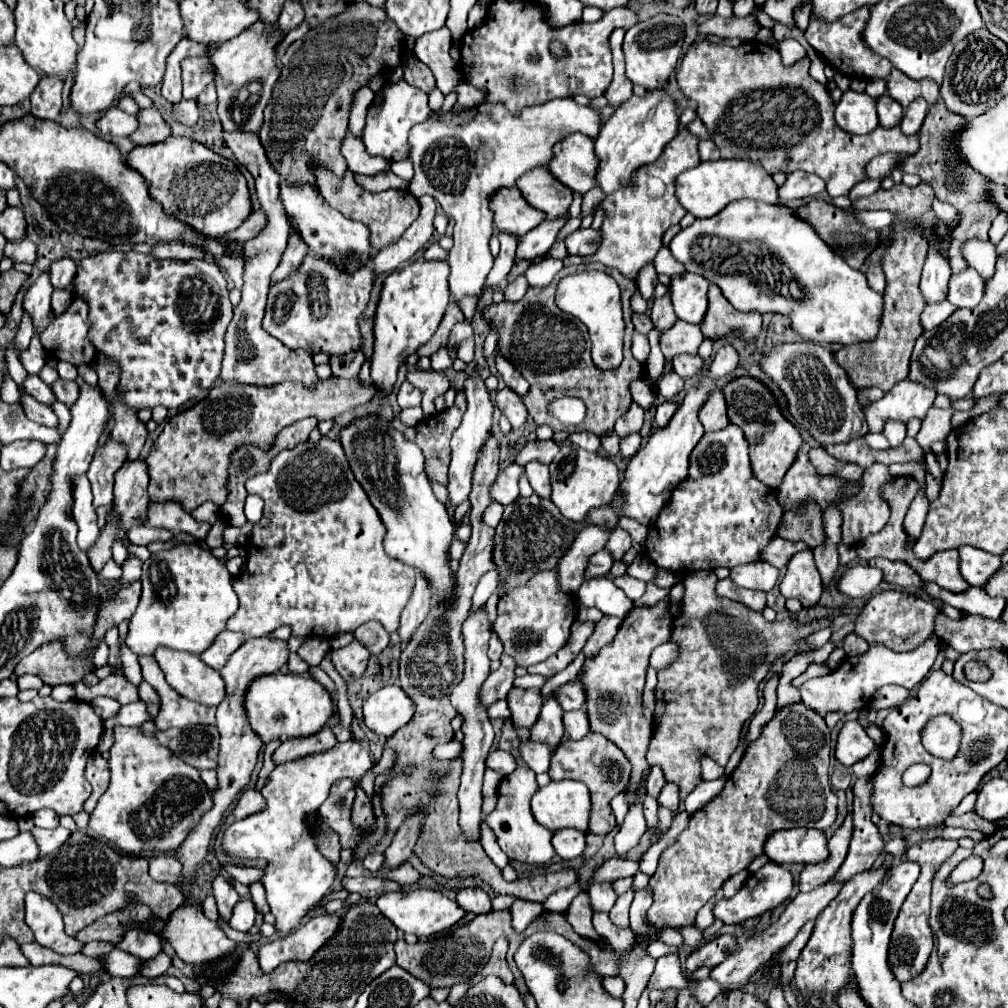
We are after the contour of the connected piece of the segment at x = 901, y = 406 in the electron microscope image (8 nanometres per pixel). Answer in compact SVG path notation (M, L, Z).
M902 380L888 390L880 400L864 408L870 432L882 432L888 420L908 422L910 418L923 420L932 408L936 390L920 386L918 382Z

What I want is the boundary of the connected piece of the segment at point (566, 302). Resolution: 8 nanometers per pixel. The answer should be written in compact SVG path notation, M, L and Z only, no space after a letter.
M604 272L570 274L560 280L555 302L560 306L560 310L582 320L588 328L592 338L592 360L596 362L596 366L602 366L602 370L610 370L622 362L625 323L620 306L620 288L612 276Z

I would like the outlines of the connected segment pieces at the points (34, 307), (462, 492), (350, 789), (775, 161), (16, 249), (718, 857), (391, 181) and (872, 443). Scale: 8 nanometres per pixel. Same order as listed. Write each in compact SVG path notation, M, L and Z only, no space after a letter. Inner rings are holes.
M42 274L34 282L34 286L30 286L28 292L26 292L24 310L32 318L36 336L40 336L54 322L54 314L52 314L52 308L50 308L50 296L52 296L52 286L48 282L48 274Z
M476 374L470 376L464 384L466 390L466 398L468 398L468 410L462 418L462 424L458 426L458 430L452 436L452 462L450 462L450 482L448 482L448 492L450 492L450 518L454 520L454 508L458 504L462 504L464 500L468 500L470 492L472 492L472 474L474 474L474 466L476 466L476 458L482 454L482 448L486 446L490 434L492 434L492 414L494 414L494 404L486 392L484 380L480 380Z
M342 778L334 782L332 794L320 806L324 824L330 826L340 836L340 844L346 850L350 846L350 832L354 830L352 820L350 820L352 802L354 802L354 782L350 778Z
M700 40L696 46L692 46L682 58L682 64L676 72L676 80L682 94L688 100L696 102L696 114L708 128L710 138L714 140L700 140L700 158L718 160L722 156L734 160L752 160L760 162L768 174L790 174L794 170L804 170L820 176L826 182L828 194L836 198L846 196L856 182L864 180L864 166L874 156L884 152L914 154L918 150L918 136L904 136L900 128L878 128L868 136L854 136L844 130L836 130L834 102L828 94L828 88L816 82L808 70L810 60L798 60L794 66L784 66L776 50L772 50L770 46L760 46L754 40L744 42L738 48L712 46L706 40Z
M24 238L24 242L18 242L18 244L8 242L4 254L14 262L28 262L28 264L36 262L36 246L28 238Z
M804 702L788 704L774 712L774 718L762 728L758 740L750 742L742 762L726 780L724 790L708 802L704 808L690 816L688 828L680 832L678 840L668 846L658 862L656 874L650 878L654 904L648 910L648 920L656 928L688 926L694 924L696 912L718 892L718 888L740 870L748 868L754 856L762 854L762 844L768 834L780 828L820 828L826 830L834 824L838 812L838 800L830 786L828 758L832 750L830 730L820 714L808 708Z
M388 172L386 176L380 176L380 178L368 178L368 176L354 176L354 180L368 192L384 192L384 190L390 190L390 188L408 188L408 182L400 180L396 174Z
M866 434L864 438L866 438L866 442L868 442L868 446L870 446L870 448L888 450L888 440L886 440L886 436L884 436L884 434Z

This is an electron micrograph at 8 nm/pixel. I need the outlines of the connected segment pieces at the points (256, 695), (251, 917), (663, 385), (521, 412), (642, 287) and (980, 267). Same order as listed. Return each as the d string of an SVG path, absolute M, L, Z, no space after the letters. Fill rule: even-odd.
M272 674L268 678L258 678L248 692L246 706L252 728L256 728L262 742L286 742L290 738L314 736L336 716L336 704L330 692L308 674Z
M244 898L240 900L236 906L234 906L234 914L232 914L232 920L228 922L234 930L240 930L240 932L248 932L252 926L254 926L254 920L256 920L256 908L254 908L254 902L250 898Z
M676 372L664 374L664 378L660 378L660 382L656 382L656 392L664 400L672 400L682 388L684 388L684 380Z
M510 388L498 390L498 394L496 394L496 404L498 404L498 408L502 410L502 414L510 420L512 430L518 430L520 426L526 424L526 418L528 418L526 406L524 406L522 398L516 396Z
M648 266L648 270L644 270L644 274L640 274L640 278L636 280L636 284L638 284L638 290L640 290L640 294L642 294L642 298L644 300L650 300L652 298L652 294L654 294L654 286L656 286L656 270L654 270L654 266Z
M970 240L966 242L964 250L962 250L964 258L968 260L968 264L984 278L992 278L994 276L994 266L996 266L996 246L990 242L980 242L980 240Z

